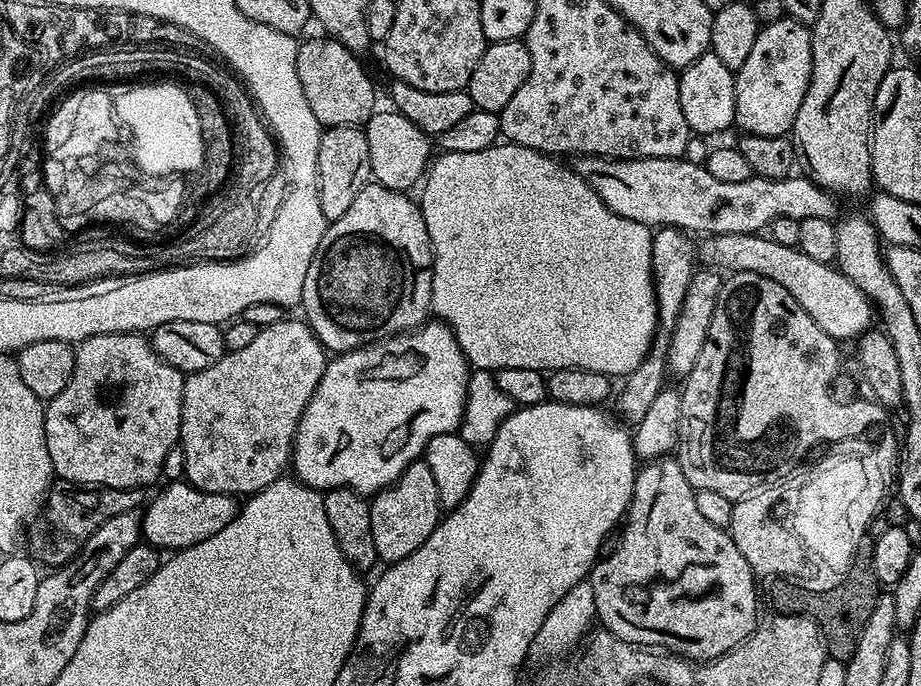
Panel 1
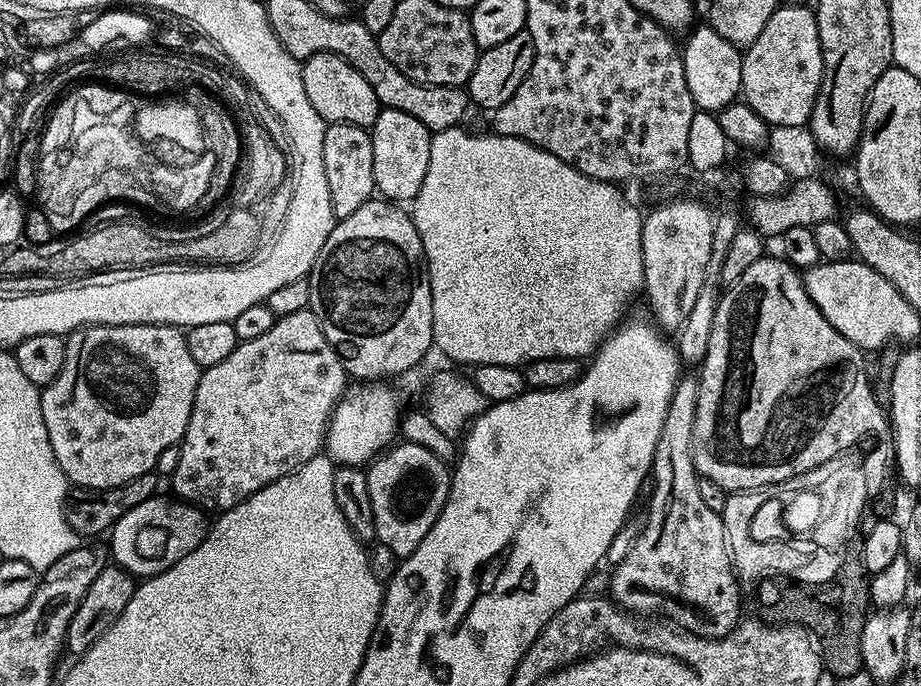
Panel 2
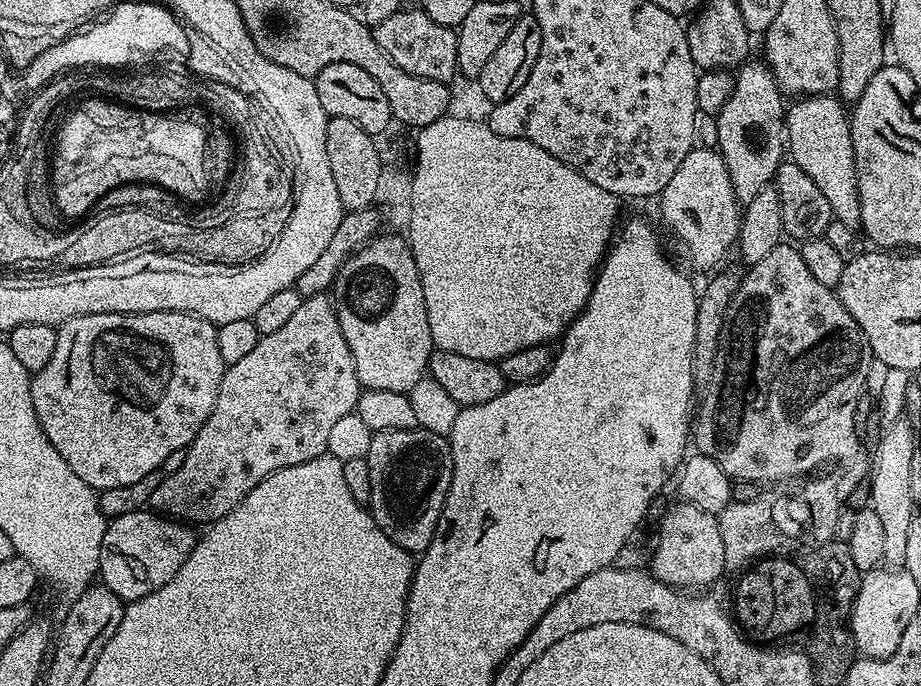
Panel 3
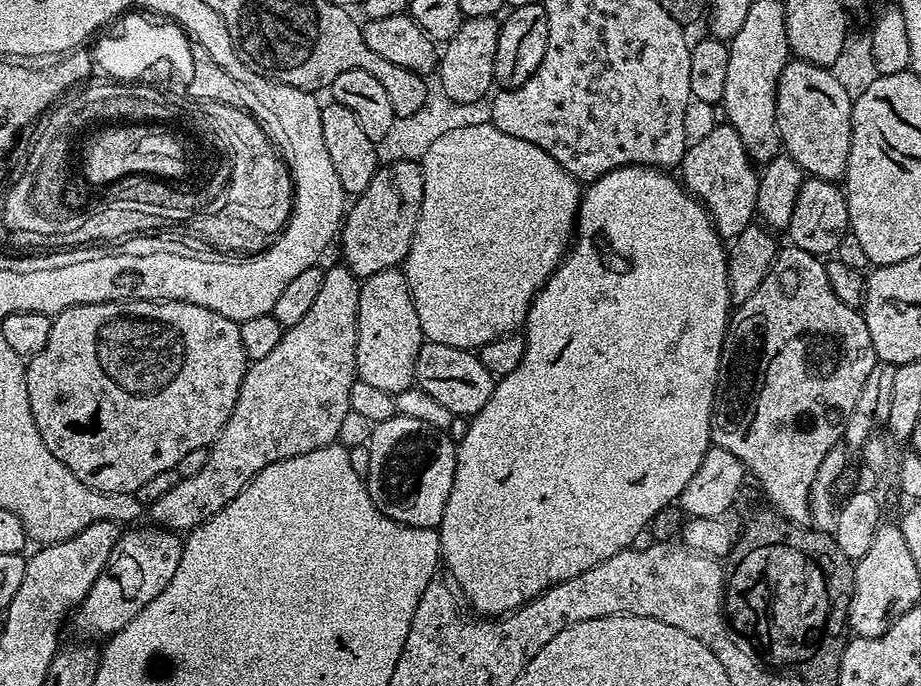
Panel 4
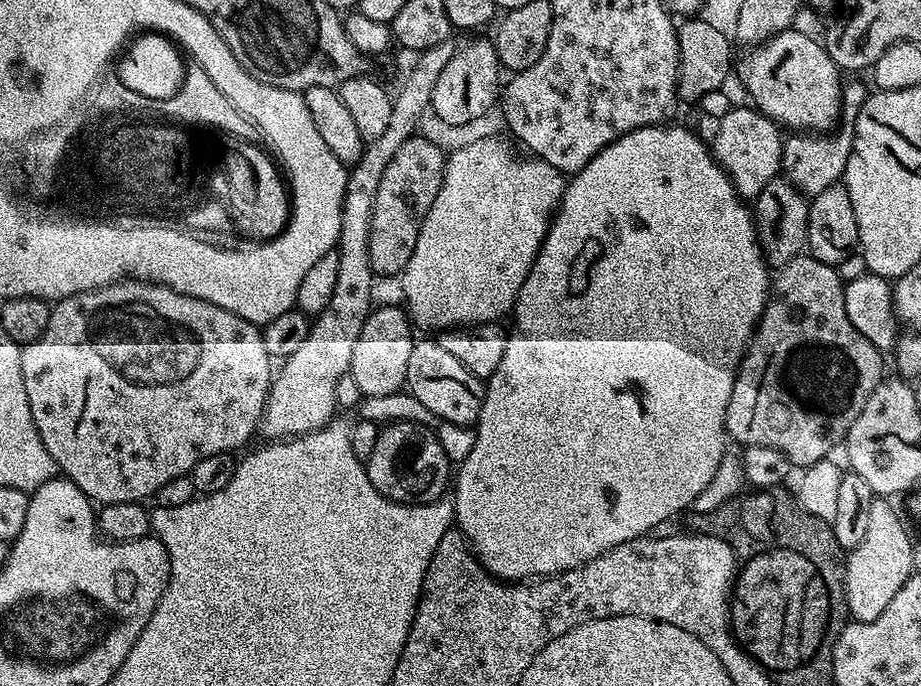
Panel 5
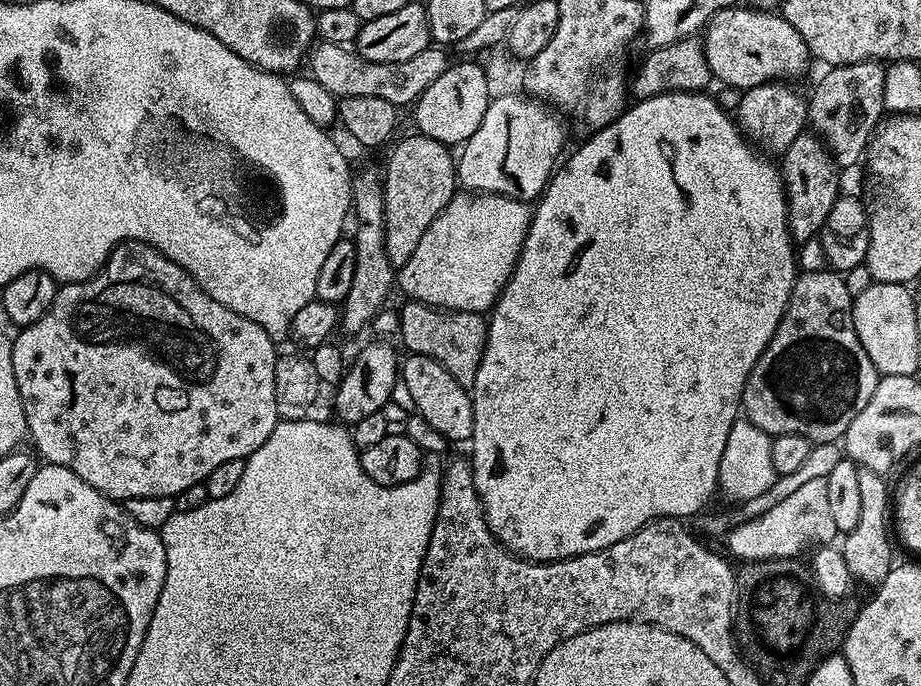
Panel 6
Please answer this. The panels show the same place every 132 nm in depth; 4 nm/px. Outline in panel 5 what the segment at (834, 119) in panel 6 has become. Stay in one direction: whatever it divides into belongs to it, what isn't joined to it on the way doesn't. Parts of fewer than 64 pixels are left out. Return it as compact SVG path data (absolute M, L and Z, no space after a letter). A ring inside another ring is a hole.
M852 80L849 84L847 81L842 88L843 123L831 135L821 138L816 134L792 134L785 139L780 163L783 179L789 180L805 198L816 197L843 177L852 153L852 124L856 121L858 110L868 101L869 95L869 89L864 89L858 81Z

